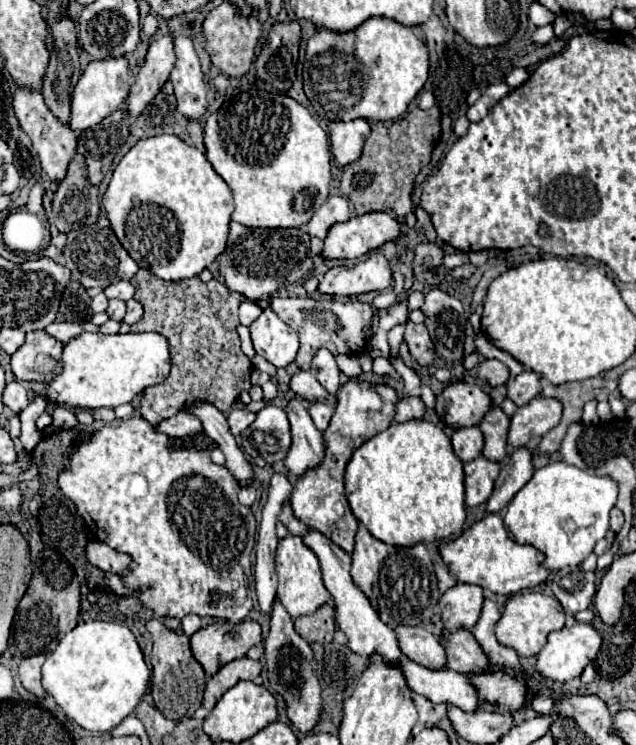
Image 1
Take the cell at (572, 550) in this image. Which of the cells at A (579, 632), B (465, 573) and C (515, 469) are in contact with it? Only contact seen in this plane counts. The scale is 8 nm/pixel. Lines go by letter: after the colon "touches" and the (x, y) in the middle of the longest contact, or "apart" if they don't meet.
A: apart
B: touches (524, 544)
C: touches (520, 489)

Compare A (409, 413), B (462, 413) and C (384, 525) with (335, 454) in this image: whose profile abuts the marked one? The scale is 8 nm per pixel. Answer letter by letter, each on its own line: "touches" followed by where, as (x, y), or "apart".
A: touches (394, 409)
B: apart
C: touches (345, 468)

